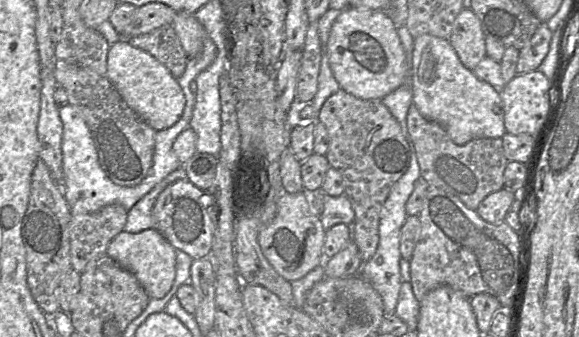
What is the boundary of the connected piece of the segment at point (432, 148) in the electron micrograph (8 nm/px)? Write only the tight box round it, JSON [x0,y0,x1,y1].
[407,103,509,210]

